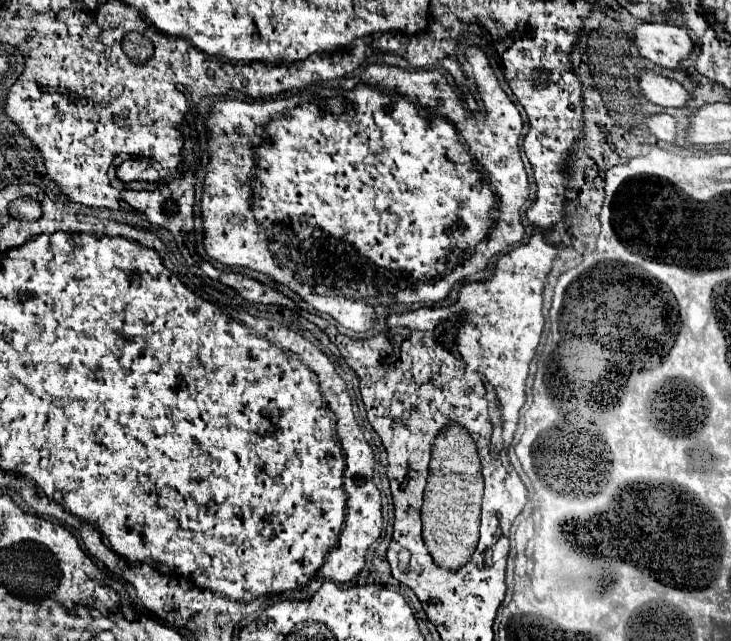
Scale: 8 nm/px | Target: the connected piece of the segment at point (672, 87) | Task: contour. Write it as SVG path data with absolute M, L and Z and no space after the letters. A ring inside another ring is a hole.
M639 71L637 75L639 89L647 101L661 105L661 107L685 107L689 93L673 79L653 71Z

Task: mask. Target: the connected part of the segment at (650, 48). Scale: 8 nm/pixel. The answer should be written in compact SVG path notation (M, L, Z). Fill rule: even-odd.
M645 21L633 29L633 39L643 57L665 69L675 69L693 51L687 29L669 23Z

